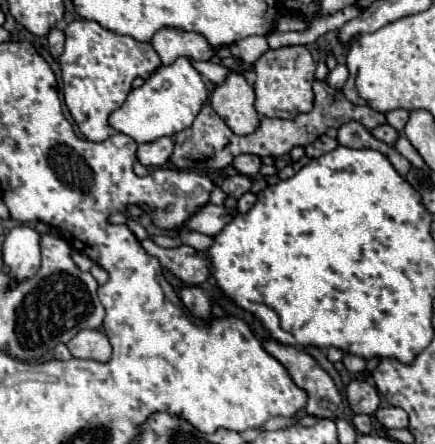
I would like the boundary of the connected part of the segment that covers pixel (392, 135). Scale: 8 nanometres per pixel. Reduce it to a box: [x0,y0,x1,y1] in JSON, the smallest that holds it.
[371,125,399,145]

